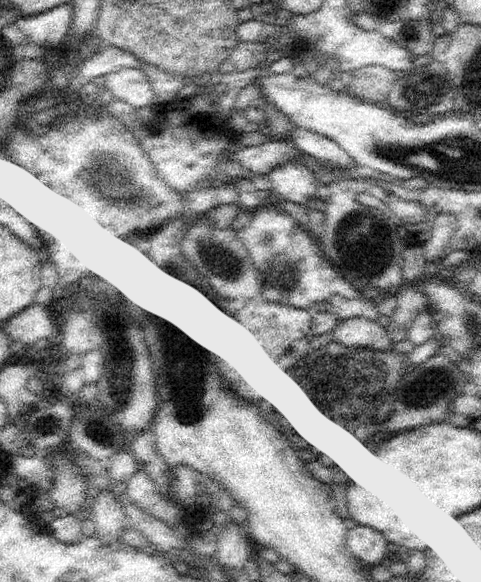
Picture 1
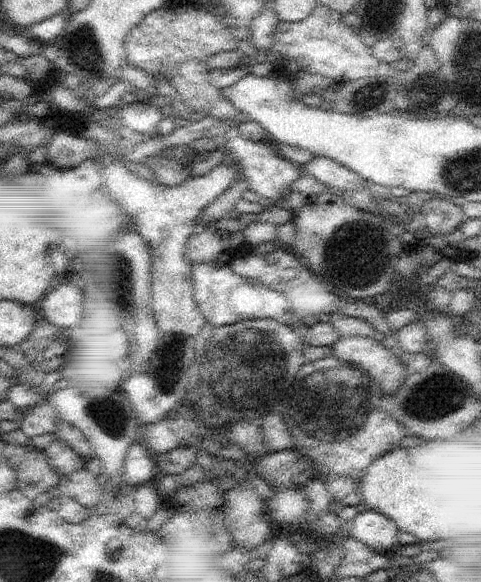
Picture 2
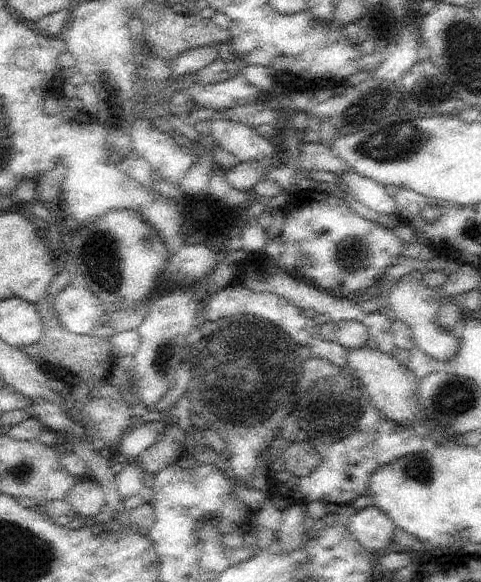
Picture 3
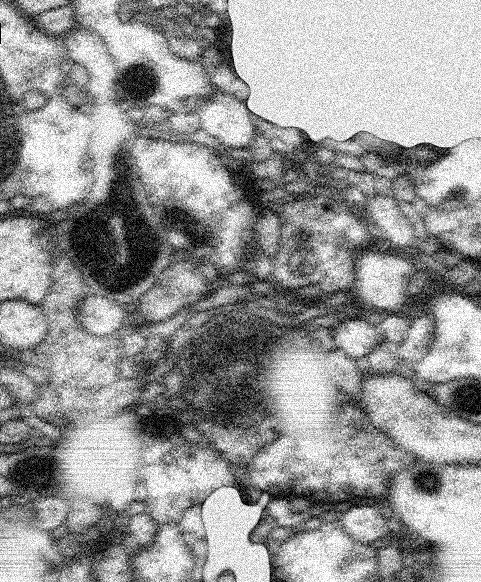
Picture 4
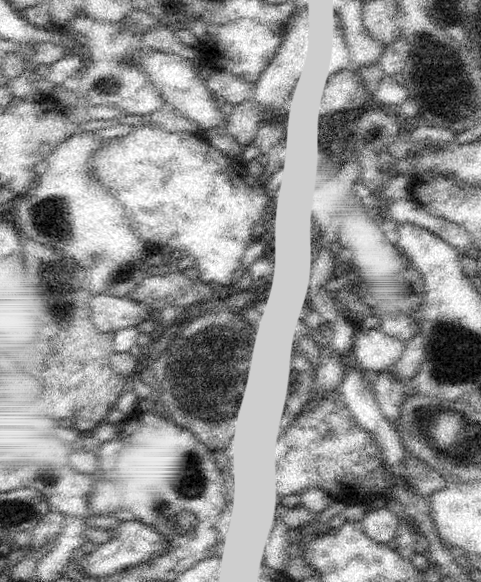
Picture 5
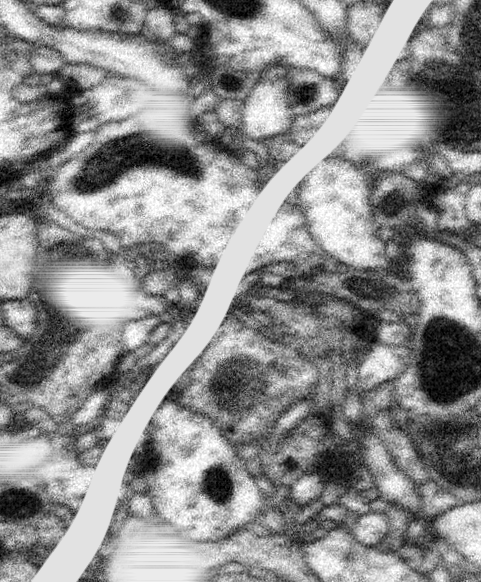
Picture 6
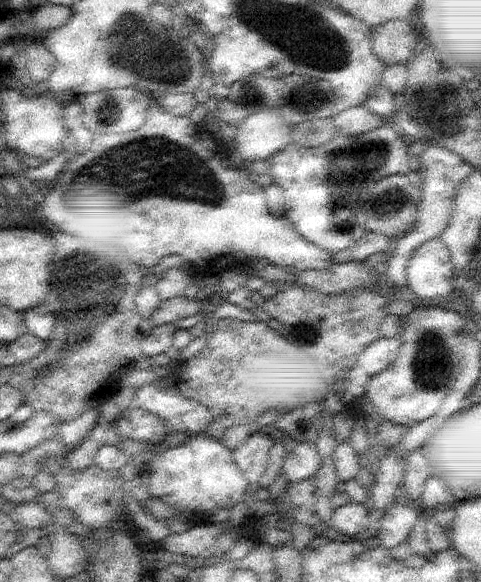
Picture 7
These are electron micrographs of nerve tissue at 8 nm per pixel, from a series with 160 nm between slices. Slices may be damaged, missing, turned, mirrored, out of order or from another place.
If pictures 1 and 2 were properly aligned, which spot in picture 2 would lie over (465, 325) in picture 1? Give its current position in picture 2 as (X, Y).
(459, 333)

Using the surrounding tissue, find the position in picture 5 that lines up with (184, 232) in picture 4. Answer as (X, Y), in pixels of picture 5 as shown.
(180, 232)

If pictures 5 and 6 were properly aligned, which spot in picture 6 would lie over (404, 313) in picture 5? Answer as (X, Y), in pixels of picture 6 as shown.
(402, 319)

